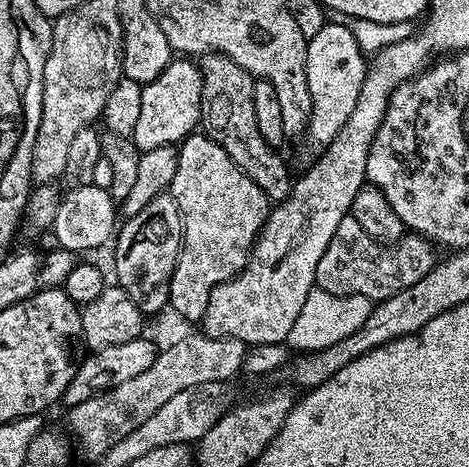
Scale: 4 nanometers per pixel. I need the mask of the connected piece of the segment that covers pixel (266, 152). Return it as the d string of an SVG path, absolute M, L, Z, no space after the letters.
M217 54L206 55L202 59L201 69L203 72L203 116L201 119L202 129L207 137L212 138L265 192L265 196L275 204L284 202L293 189L293 173L287 167L285 159L279 155L280 151L271 146L261 136L257 128L257 116L253 104L253 92L255 91L256 79L241 64L224 58Z

